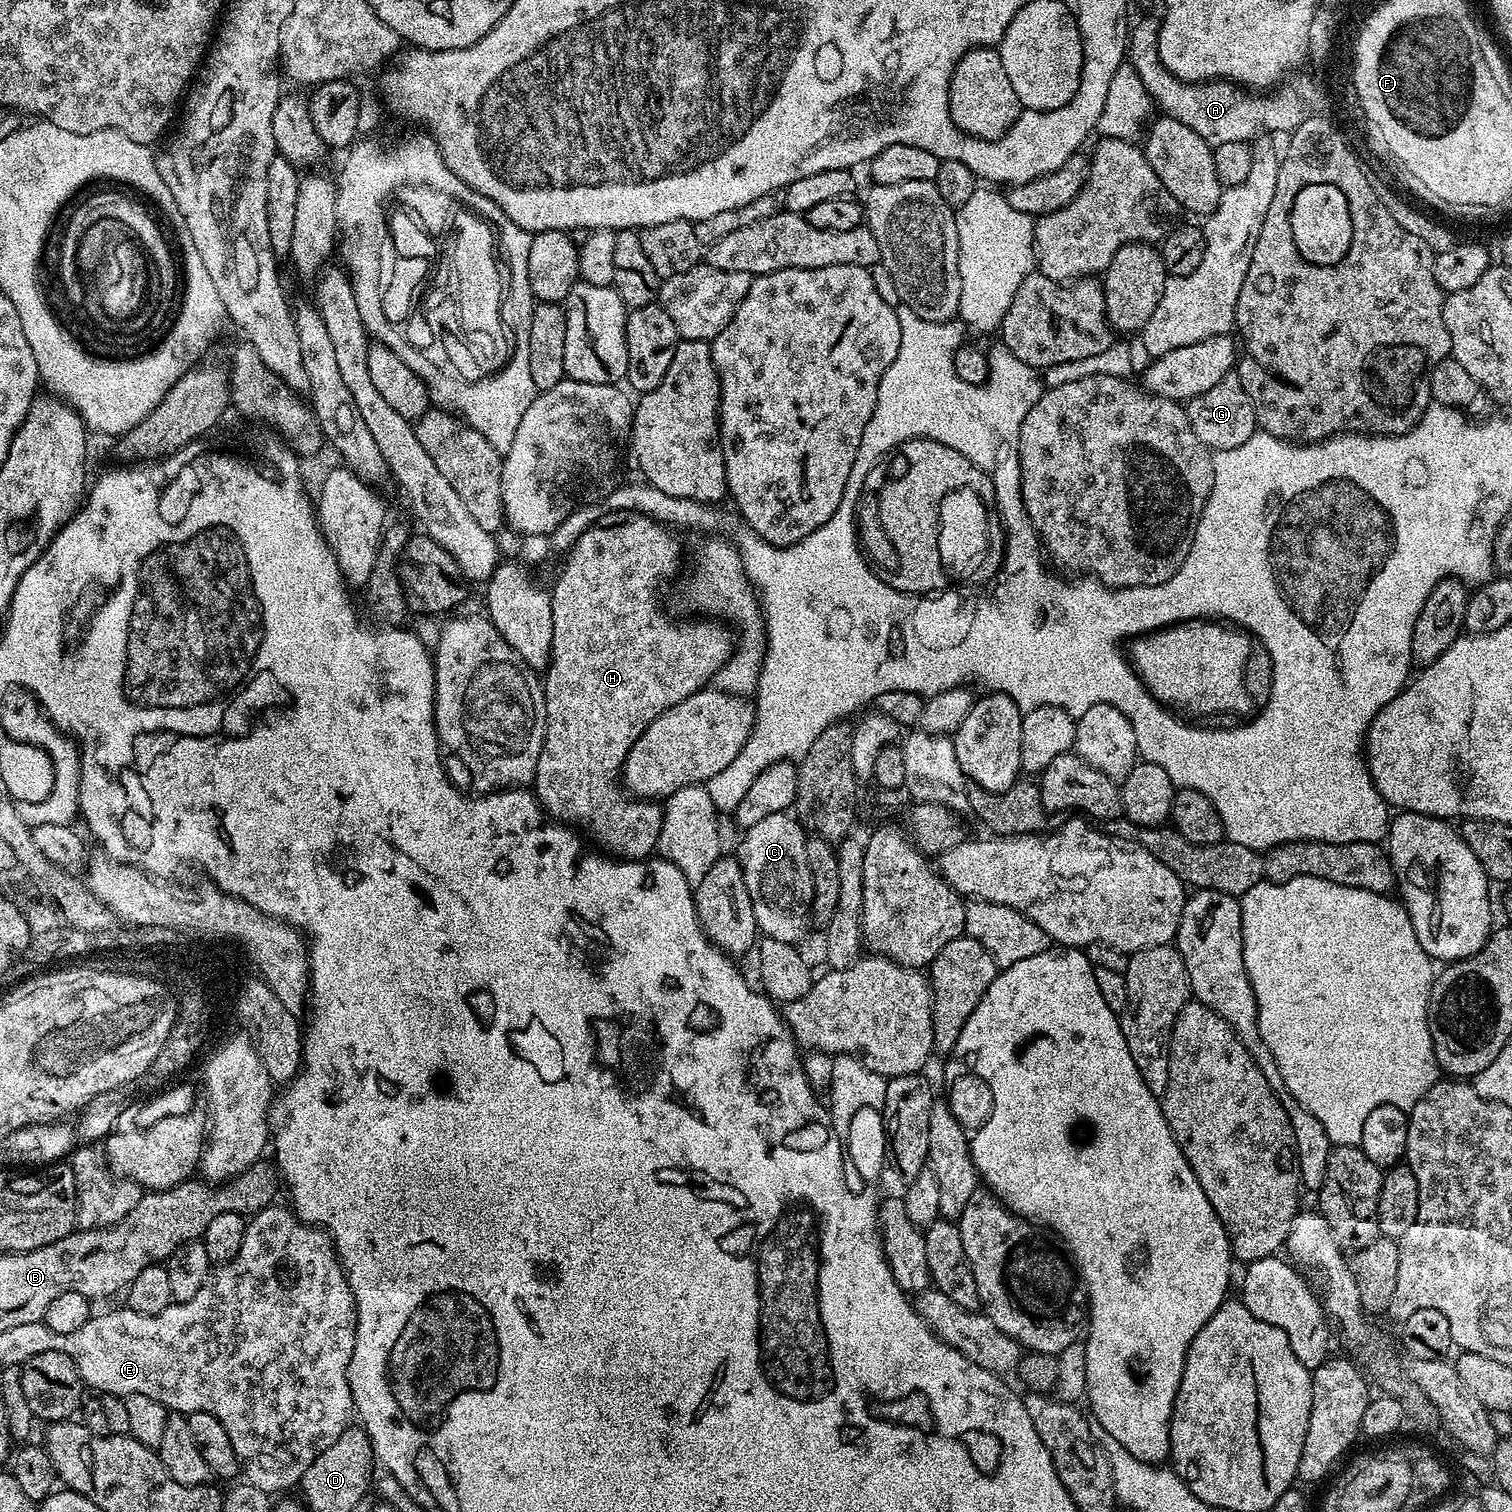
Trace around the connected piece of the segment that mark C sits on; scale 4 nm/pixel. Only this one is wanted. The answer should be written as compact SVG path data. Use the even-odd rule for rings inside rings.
M779 812L762 818L762 822L750 826L743 836L738 859L746 878L746 890L750 890L750 902L754 902L757 929L767 939L799 945L804 927L810 924L814 894L810 866L806 866L804 829L795 815Z

